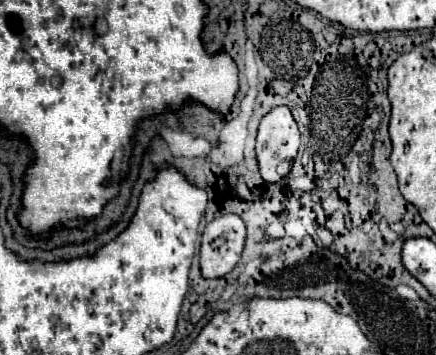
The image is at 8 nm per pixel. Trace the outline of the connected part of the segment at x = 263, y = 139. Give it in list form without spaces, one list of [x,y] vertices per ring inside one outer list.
[[[286,106],[272,108],[260,122],[256,136],[256,156],[266,182],[280,182],[288,176],[300,146],[298,124]]]

